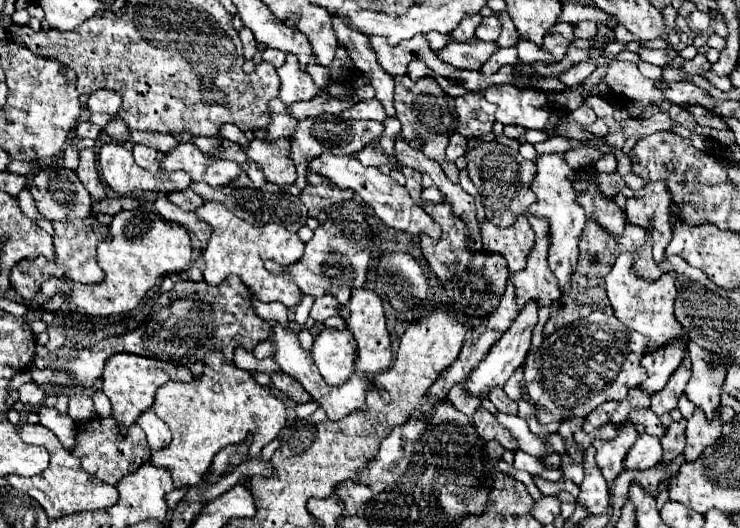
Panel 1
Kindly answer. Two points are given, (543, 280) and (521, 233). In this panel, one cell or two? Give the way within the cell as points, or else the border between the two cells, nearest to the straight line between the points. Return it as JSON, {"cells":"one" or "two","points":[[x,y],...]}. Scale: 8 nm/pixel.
{"cells":"two","points":[[510,274],[518,273],[526,267],[526,260],[535,244],[536,235],[526,214]]}

